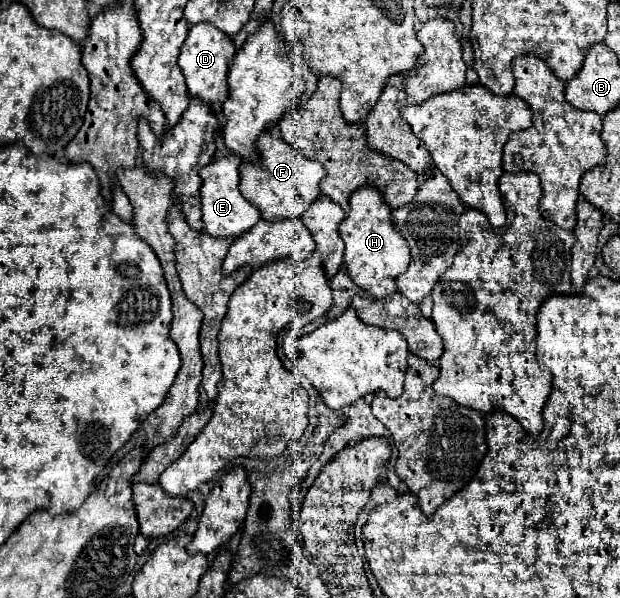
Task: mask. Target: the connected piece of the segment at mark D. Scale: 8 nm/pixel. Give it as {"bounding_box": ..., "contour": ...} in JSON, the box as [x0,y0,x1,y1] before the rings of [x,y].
{"bounding_box":[178,22,236,104],"contour":[[[200,22],[200,26],[192,26],[186,42],[182,44],[180,56],[178,56],[178,66],[184,74],[186,88],[190,96],[196,96],[208,104],[222,102],[228,96],[228,64],[234,58],[236,48],[232,40],[226,34],[220,34],[214,26],[208,26]]]}

